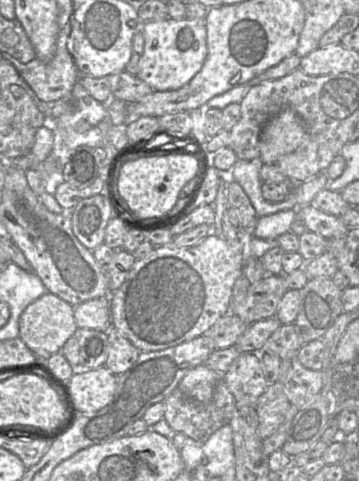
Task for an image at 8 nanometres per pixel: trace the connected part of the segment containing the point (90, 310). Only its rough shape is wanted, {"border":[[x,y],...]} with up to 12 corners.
{"border":[[109,297],[74,307],[78,328],[112,328]]}

